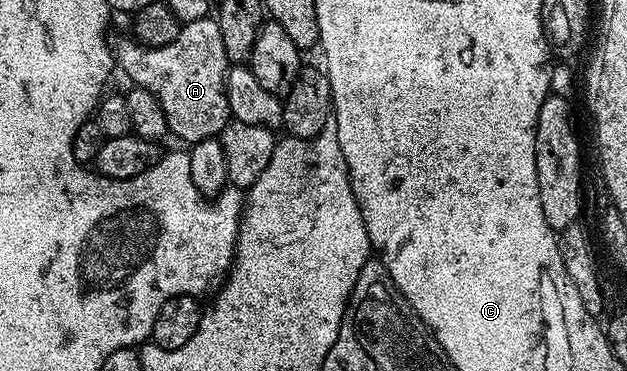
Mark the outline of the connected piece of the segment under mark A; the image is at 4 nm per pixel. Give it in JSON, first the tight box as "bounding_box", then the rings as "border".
{"bounding_box":[114,17,230,144],"border":[[[215,17],[194,20],[181,25],[178,36],[162,48],[142,46],[125,36],[114,46],[114,62],[124,69],[133,87],[149,90],[162,104],[169,135],[187,144],[215,138],[230,121],[224,77],[230,65],[226,48],[222,48],[222,32]]]}

